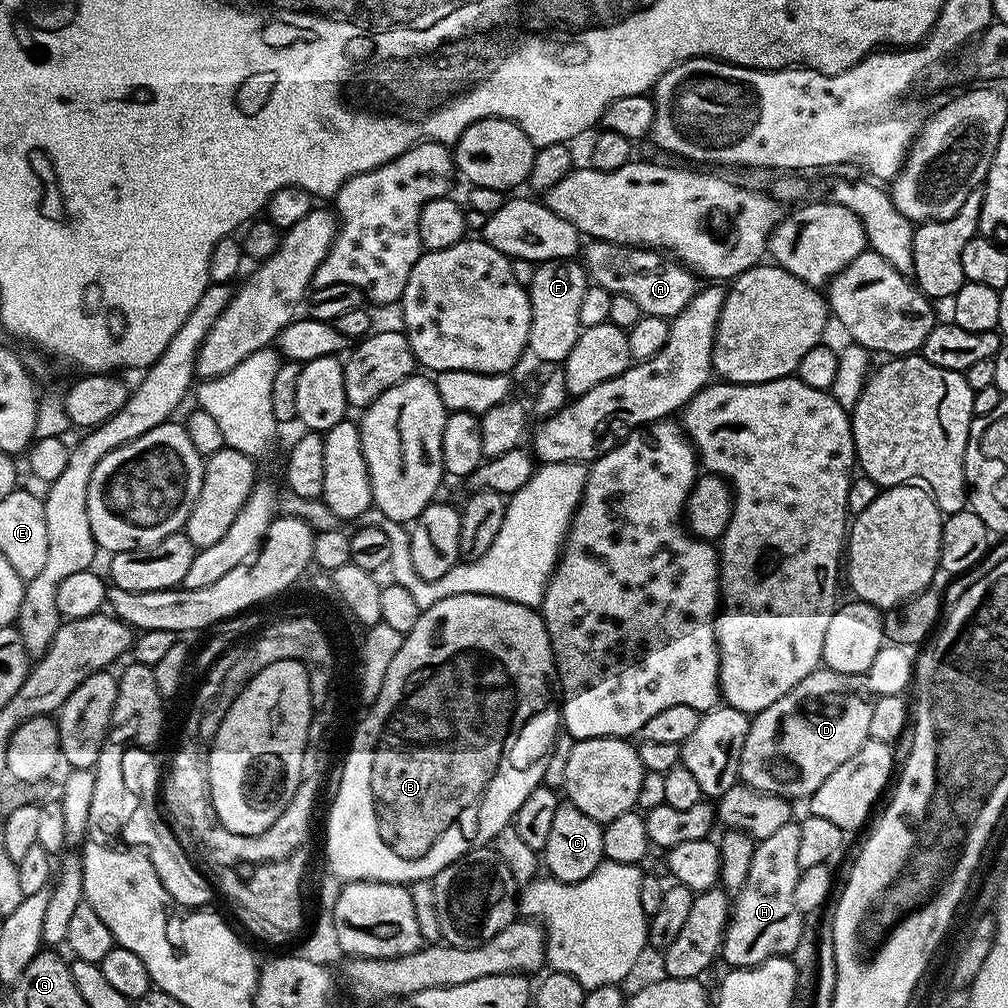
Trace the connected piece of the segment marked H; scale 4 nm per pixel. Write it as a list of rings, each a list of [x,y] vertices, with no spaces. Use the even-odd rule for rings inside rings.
[[[793,822],[786,826],[781,826],[779,830],[774,834],[770,834],[770,838],[759,841],[756,849],[754,850],[754,858],[750,858],[750,874],[746,874],[746,882],[742,886],[742,890],[735,893],[734,903],[730,908],[730,919],[728,921],[728,928],[724,932],[724,946],[722,949],[722,960],[723,963],[728,963],[729,969],[733,968],[753,968],[758,966],[762,962],[766,962],[770,958],[775,956],[788,956],[792,954],[792,951],[800,944],[800,939],[804,936],[804,920],[805,917],[795,908],[794,902],[794,888],[798,885],[799,876],[802,869],[798,866],[798,830],[800,829],[799,823]]]

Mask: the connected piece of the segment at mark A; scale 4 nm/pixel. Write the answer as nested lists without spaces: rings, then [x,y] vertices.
[[[592,240],[583,245],[582,263],[591,283],[602,286],[607,292],[613,294],[621,292],[634,298],[634,302],[638,302],[641,313],[646,316],[665,318],[676,316],[698,291],[697,277],[683,264],[669,258],[660,250]]]

